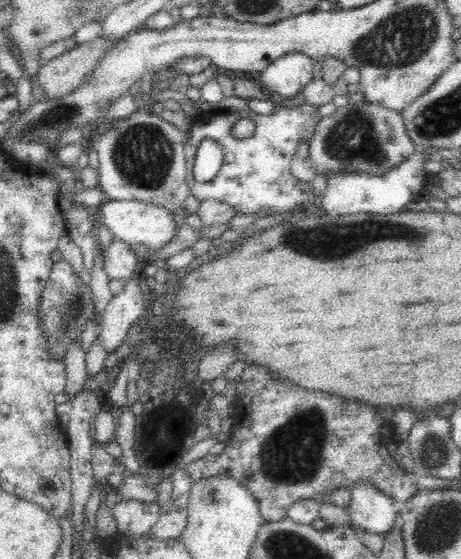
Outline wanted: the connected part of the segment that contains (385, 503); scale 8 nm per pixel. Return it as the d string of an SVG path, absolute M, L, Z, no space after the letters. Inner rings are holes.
M364 481L352 485L349 491L351 499L346 509L354 529L361 528L384 536L399 522L394 501L382 489Z

